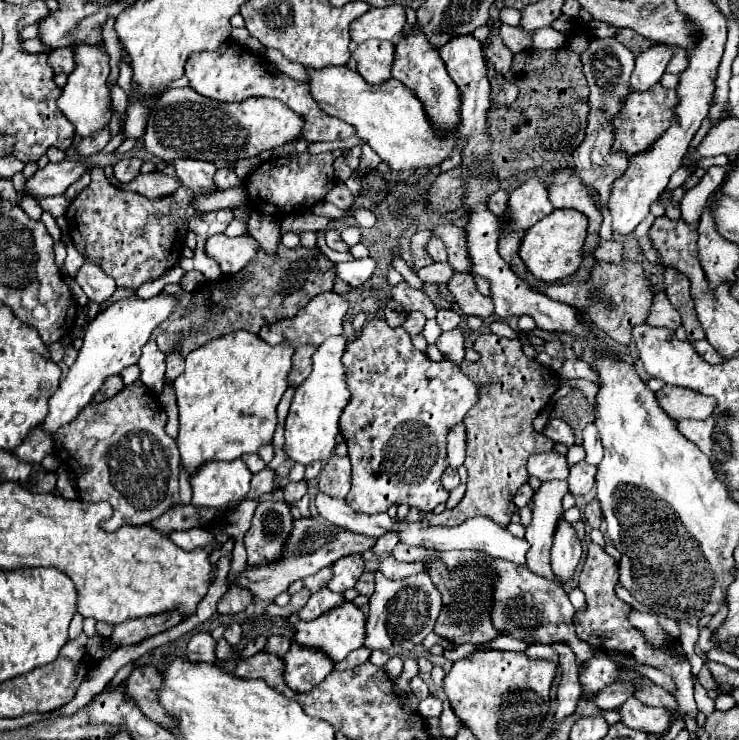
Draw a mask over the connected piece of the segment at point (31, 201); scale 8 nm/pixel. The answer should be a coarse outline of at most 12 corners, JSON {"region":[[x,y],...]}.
{"region":[[23,195],[20,205],[30,218],[41,220],[43,209],[33,196]]}

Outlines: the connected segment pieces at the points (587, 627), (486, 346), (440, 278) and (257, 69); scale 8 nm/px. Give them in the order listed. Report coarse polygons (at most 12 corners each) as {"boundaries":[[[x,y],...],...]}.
{"boundaries":[[[590,541],[580,571],[588,609],[576,633],[598,651],[626,653],[668,673],[696,717],[690,663],[644,643],[616,597],[616,561]],[[476,339],[460,367],[480,389],[464,417],[466,495],[432,525],[484,515],[506,527],[530,455],[532,427],[560,387],[520,339]],[[448,262],[424,267],[424,283],[448,283],[455,271]],[[228,39],[192,53],[190,87],[216,101],[274,97],[304,117],[302,139],[354,135],[265,57]]]}

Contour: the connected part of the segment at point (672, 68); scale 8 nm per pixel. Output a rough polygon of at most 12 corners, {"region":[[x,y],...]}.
{"region":[[674,49],[674,57],[666,71],[678,75],[688,67],[688,55],[684,49]]}

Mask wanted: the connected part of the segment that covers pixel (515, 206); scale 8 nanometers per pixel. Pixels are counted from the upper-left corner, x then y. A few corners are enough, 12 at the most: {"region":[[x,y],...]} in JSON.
{"region":[[538,177],[514,189],[510,231],[528,229],[554,211]]}

